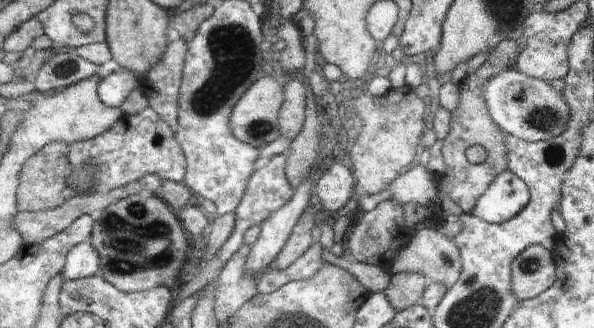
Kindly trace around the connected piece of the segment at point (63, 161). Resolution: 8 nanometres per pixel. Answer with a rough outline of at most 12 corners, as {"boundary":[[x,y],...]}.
{"boundary":[[49,143],[24,164],[17,212],[65,203],[69,146]]}

